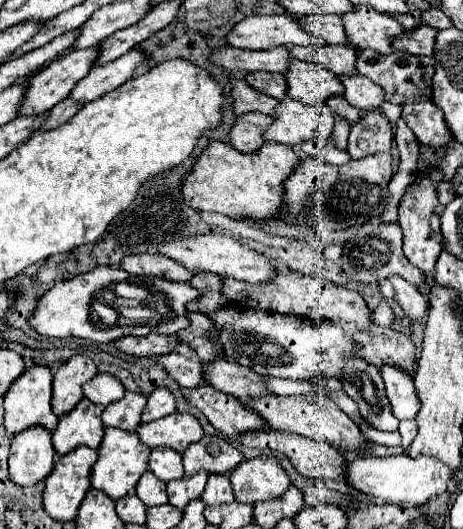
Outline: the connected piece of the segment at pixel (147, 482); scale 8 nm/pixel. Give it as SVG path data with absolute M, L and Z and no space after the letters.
M146 471L142 475L142 479L138 481L136 495L138 495L138 499L142 499L142 503L146 503L146 507L156 507L156 505L168 503L166 483L162 483L160 479L154 479L154 475L150 475L150 471Z

